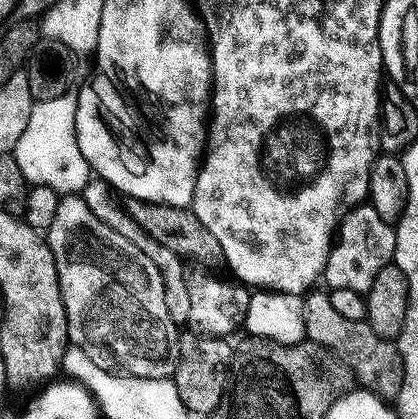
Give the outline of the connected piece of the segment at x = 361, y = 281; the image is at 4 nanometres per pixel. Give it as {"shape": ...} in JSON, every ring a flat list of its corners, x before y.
{"shape":[[358,204,352,207,340,219,335,230,335,241,329,247,325,265,324,285,329,290,351,288,360,294,368,294,371,284,375,284,375,276,379,276,381,269,393,262,396,239,396,229,385,222,383,216,379,216,379,212,375,212,372,204]]}

